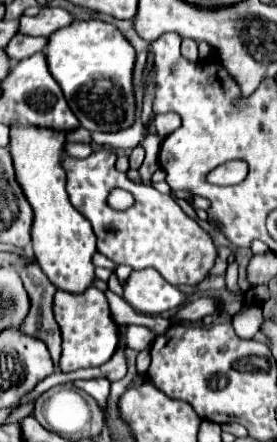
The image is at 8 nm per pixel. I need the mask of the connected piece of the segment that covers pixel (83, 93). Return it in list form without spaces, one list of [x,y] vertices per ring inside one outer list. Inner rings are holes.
[[[103,19],[75,21],[75,25],[59,29],[59,33],[49,37],[45,55],[49,71],[61,85],[65,99],[81,127],[89,131],[111,133],[127,129],[135,123],[135,49],[115,25]]]

